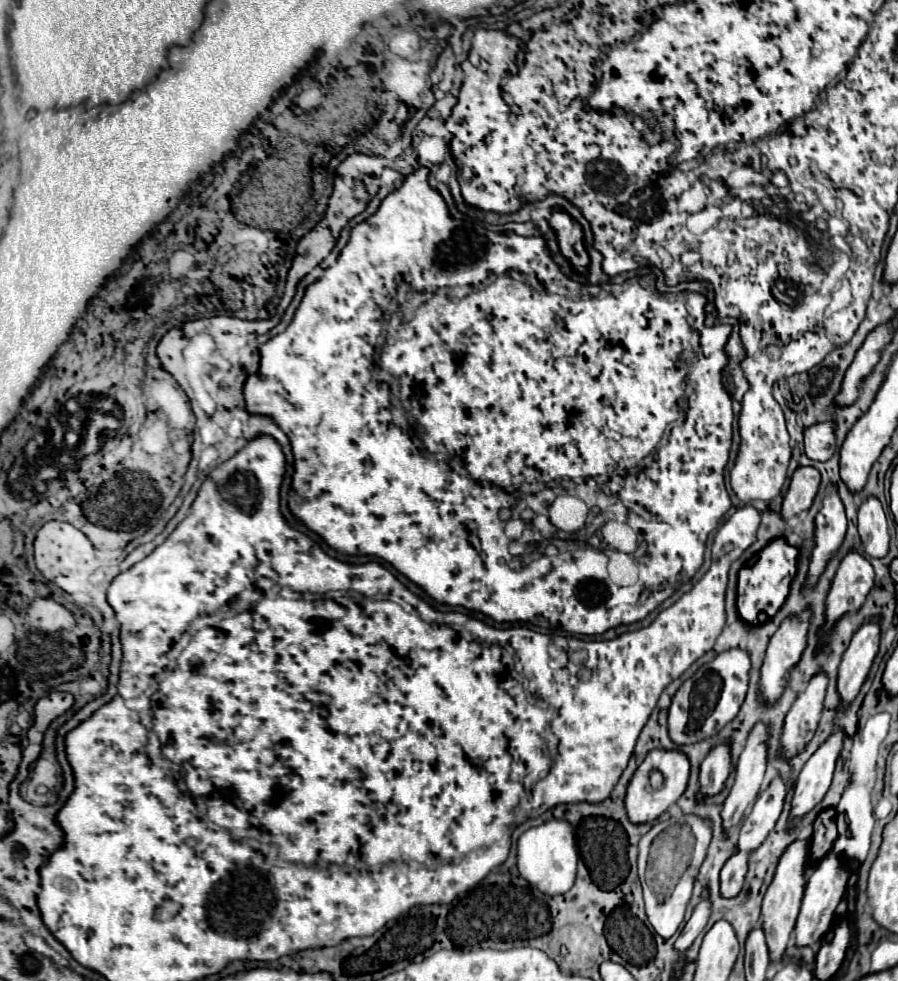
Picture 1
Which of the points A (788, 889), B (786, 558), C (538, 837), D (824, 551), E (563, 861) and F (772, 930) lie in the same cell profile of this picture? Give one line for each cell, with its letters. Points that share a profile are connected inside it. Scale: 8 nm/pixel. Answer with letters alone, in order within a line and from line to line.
A F
B
C E
D

